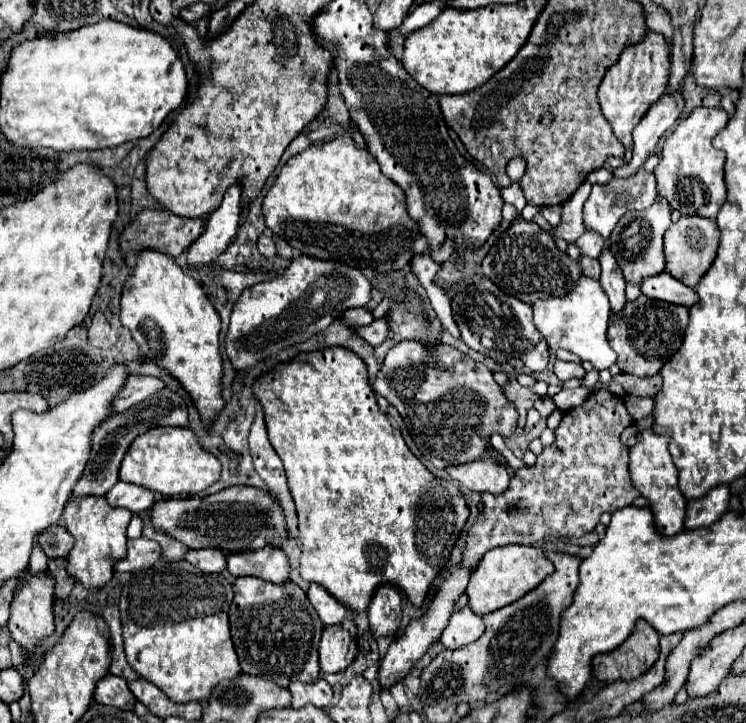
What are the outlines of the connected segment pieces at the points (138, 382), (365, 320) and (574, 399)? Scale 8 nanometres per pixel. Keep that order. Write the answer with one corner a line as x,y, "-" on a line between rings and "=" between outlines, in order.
129,376
125,388
119,392
119,396
115,400
115,410
125,412
133,404
143,402
145,398
153,396
155,392
159,392
163,388
165,388
165,382
157,376
=
351,308
349,312
343,312
339,320
343,324
349,324
349,326
365,326
365,324
371,324
373,322
371,312
365,310
365,308
=
563,388
557,396
553,396
553,402
557,404
557,408
561,408
561,410
567,412
567,410
571,410
575,406
581,406
587,400
589,394
591,394
589,388
575,388
575,390

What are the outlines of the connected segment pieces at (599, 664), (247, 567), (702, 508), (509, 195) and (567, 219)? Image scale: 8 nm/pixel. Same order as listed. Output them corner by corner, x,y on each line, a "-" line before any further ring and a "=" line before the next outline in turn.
639,620
633,634
613,652
593,658
593,676
599,682
635,680
645,674
659,656
659,634
=
265,546
255,552
235,552
227,556
227,570
233,576
255,576
273,584
289,580
289,560
281,548
=
713,488
713,492
707,492
709,496
701,500
691,500
687,504
687,516
685,516
685,530
703,528
707,524
713,524
721,518
721,512
727,512
729,508
729,488
=
511,184
509,188
501,188
501,196
503,196
503,200
505,200
507,204
513,204
513,206
517,208
517,212
523,210
523,206
525,206
525,196
523,196
519,184
=
583,182
579,190
563,204
563,220
557,228
551,228
553,238
565,238
567,242
575,242
583,232
583,202
591,192
591,184

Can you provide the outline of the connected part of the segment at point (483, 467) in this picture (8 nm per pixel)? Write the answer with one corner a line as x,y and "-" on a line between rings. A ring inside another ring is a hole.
491,458
475,460
471,464
461,464
461,466
451,466
447,468
449,476
465,488
475,490
475,492
491,492
491,494
501,494
509,486
509,474
503,466
497,466

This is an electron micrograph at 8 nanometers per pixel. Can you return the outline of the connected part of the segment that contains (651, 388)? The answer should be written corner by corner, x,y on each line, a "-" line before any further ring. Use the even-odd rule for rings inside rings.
617,374
613,380
617,380
627,394
631,396
647,396
647,398
653,398
659,390
661,390
661,376
655,374
655,376
649,376
649,378
637,378
633,374

